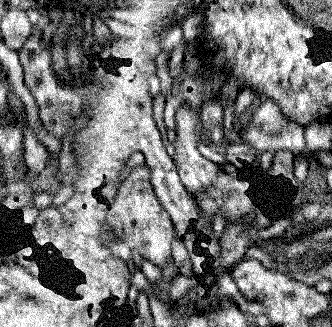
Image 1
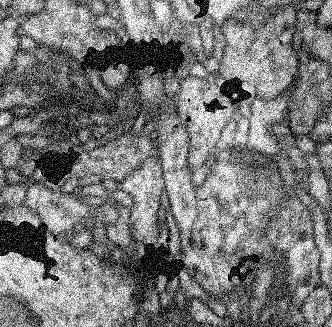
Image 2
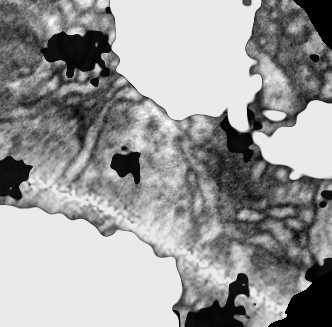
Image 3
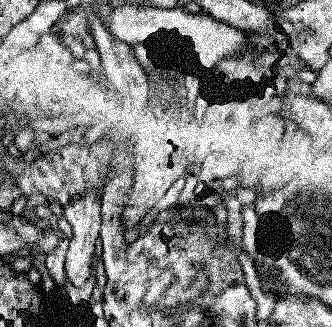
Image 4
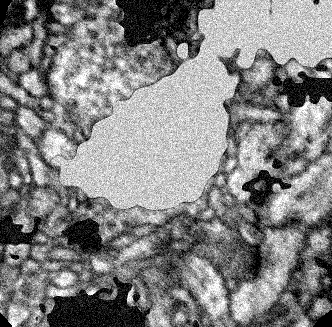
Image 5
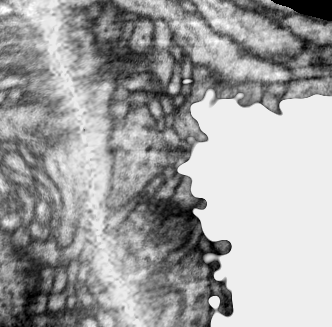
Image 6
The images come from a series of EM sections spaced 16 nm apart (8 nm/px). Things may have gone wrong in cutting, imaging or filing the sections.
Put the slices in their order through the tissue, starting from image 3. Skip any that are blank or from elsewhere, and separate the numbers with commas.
3, 5, 4, 2, 1, 6

